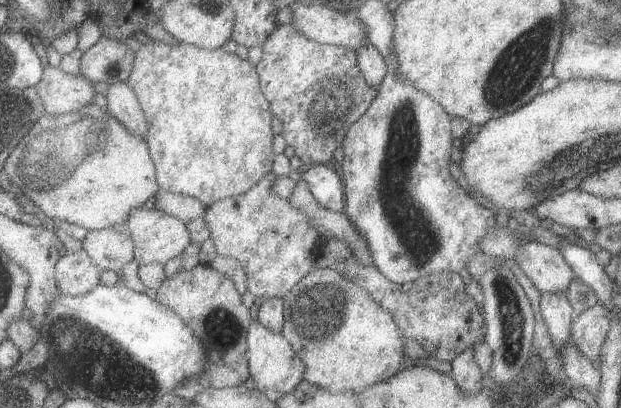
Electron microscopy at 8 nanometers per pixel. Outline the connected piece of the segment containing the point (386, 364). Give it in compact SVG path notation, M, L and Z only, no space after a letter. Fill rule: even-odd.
M335 268L316 269L303 279L286 297L284 335L294 344L299 356L307 363L306 380L331 392L363 392L369 386L391 380L405 368L409 358L407 338L399 321L369 292Z

